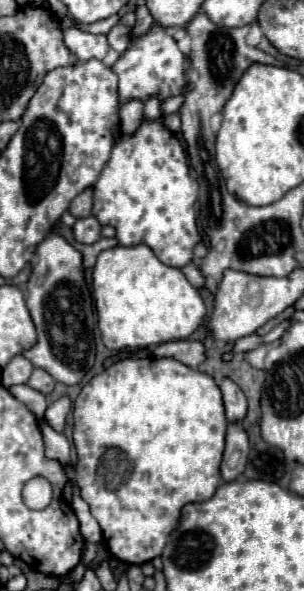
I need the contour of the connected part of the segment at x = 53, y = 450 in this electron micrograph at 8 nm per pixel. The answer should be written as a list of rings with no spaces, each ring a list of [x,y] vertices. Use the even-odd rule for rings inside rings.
[[[45,418],[39,420],[39,426],[41,426],[43,440],[45,440],[45,456],[47,456],[47,458],[57,458],[57,460],[61,460],[61,462],[65,464],[65,468],[67,468],[69,480],[75,482],[75,472],[73,472],[73,468],[69,468],[69,452],[71,452],[71,448],[69,448],[67,438],[65,438],[61,432],[55,432],[55,430],[47,424]]]

